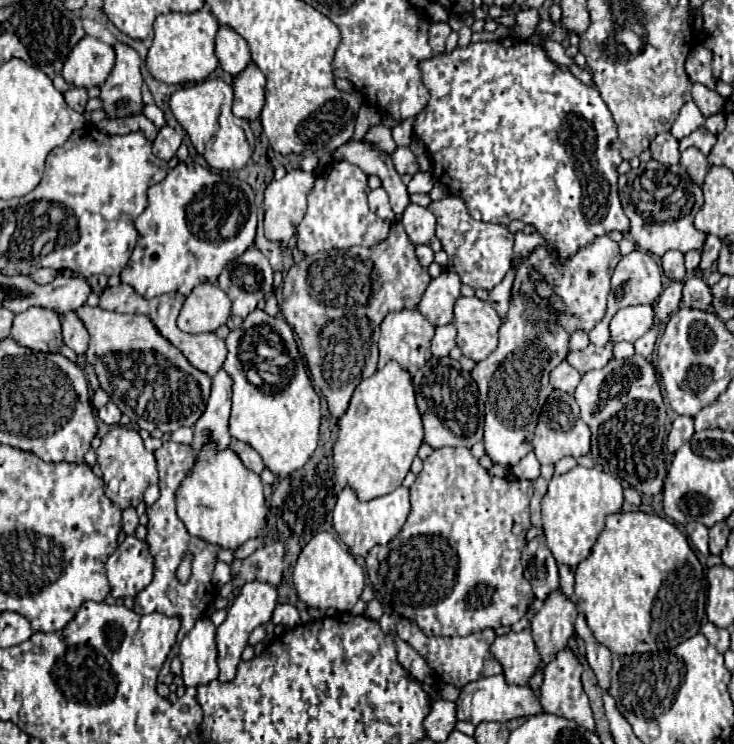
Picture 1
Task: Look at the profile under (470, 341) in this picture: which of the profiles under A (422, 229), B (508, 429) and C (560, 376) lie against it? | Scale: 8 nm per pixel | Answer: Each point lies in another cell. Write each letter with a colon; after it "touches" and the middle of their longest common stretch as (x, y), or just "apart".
A: apart
B: touches (496, 345)
C: apart

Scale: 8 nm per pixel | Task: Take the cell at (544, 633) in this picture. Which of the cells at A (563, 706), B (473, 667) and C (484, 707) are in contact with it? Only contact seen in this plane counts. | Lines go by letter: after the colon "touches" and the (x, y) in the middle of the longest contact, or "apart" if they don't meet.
A: touches (546, 665)
B: apart
C: touches (532, 689)

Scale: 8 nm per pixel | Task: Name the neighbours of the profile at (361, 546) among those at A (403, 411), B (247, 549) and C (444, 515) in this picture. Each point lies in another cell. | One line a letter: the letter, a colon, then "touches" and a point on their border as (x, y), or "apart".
A: touches (370, 499)
B: apart
C: touches (399, 530)

